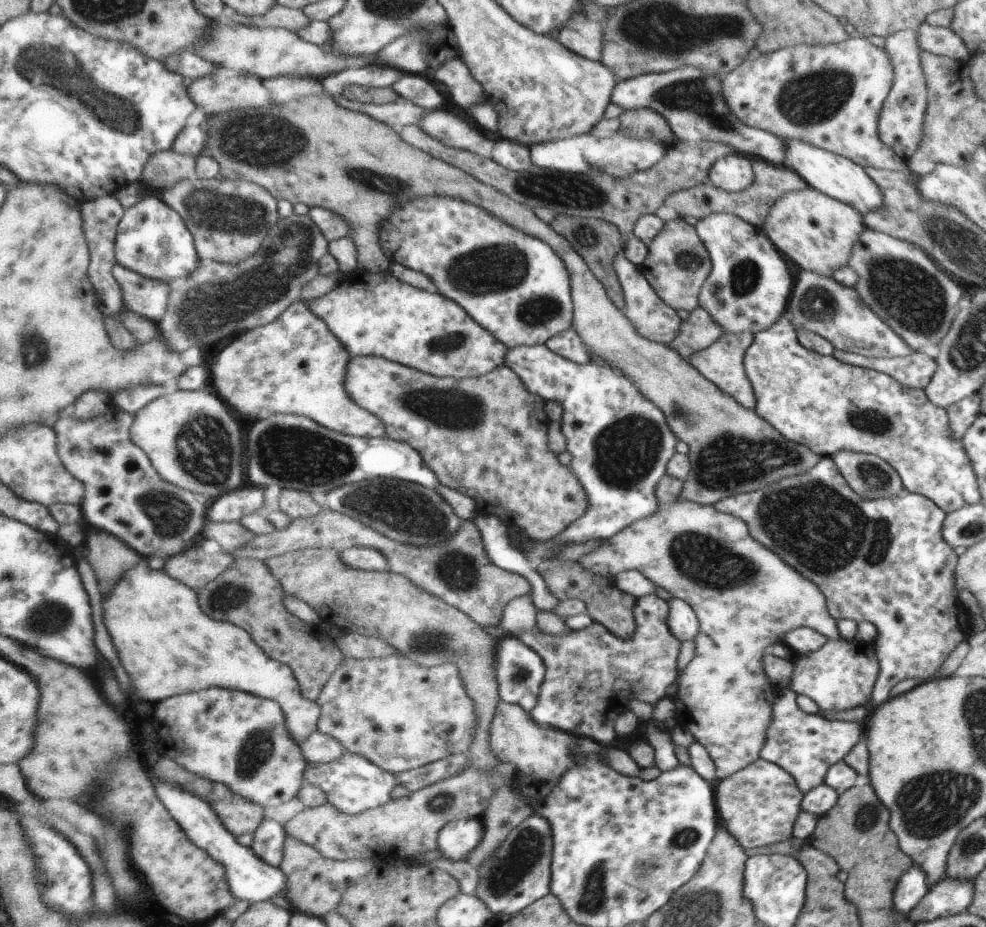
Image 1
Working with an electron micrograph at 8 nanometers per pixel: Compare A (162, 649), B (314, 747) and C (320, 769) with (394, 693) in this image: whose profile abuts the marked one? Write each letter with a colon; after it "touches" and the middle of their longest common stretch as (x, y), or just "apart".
A: touches (321, 712)
B: touches (333, 736)
C: touches (371, 761)

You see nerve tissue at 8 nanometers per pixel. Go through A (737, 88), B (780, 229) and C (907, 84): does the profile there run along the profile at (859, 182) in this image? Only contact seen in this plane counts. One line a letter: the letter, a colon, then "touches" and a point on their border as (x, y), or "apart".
A: touches (824, 149)
B: touches (835, 199)
C: apart

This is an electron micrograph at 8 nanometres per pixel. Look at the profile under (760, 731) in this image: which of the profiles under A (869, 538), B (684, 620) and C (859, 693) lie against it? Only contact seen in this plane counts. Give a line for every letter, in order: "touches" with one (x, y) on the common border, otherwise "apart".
A: touches (758, 540)
B: touches (692, 611)
C: touches (834, 640)

